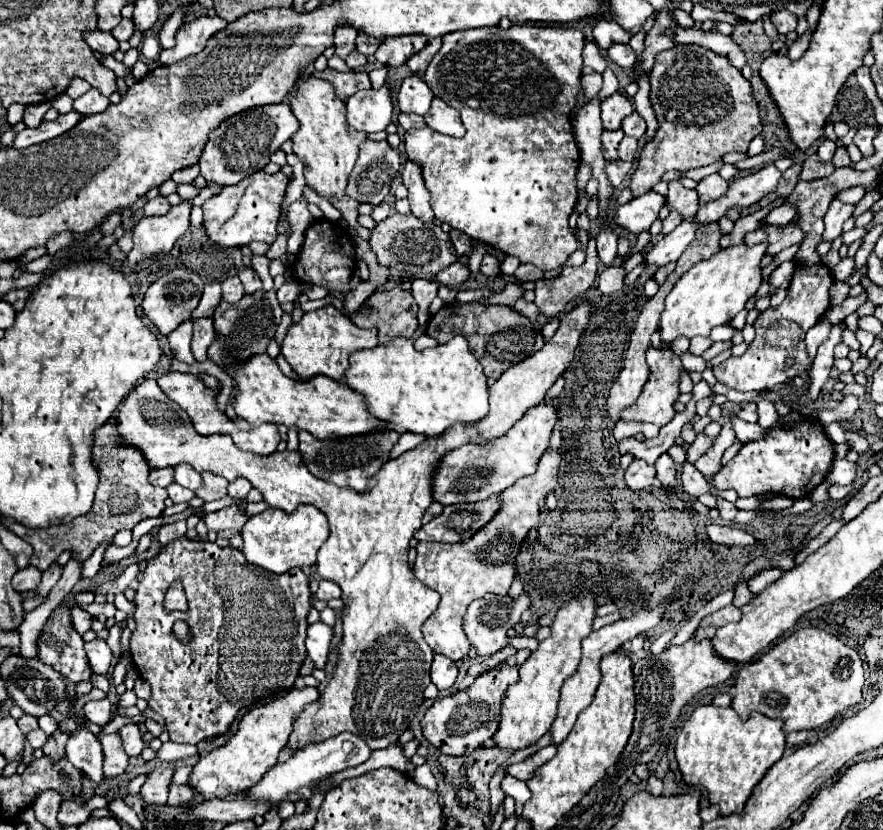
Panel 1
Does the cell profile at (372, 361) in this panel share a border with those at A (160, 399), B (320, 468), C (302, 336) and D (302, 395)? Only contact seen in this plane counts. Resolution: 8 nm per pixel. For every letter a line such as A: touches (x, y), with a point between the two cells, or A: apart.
A: touches (467, 426)
B: touches (395, 430)
C: touches (353, 353)
D: touches (366, 403)

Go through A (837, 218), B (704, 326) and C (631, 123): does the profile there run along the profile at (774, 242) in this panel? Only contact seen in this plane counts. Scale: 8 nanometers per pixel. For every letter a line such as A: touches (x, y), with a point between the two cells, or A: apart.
A: apart
B: touches (757, 243)
C: apart

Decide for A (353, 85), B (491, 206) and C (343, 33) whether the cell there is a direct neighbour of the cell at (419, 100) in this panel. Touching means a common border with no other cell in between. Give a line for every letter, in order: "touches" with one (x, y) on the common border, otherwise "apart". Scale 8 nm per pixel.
A: apart
B: touches (428, 86)
C: apart

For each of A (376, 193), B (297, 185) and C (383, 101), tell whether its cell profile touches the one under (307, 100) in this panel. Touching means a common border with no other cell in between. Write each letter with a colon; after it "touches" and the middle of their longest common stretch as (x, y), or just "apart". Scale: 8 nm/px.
A: touches (354, 165)
B: touches (303, 172)
C: touches (350, 125)

